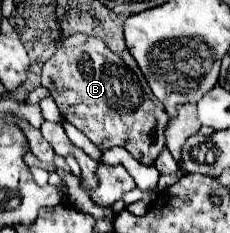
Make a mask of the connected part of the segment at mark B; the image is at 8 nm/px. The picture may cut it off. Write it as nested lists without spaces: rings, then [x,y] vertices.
[[[83,33],[67,37],[55,55],[43,65],[41,85],[51,91],[61,115],[85,133],[101,151],[119,145],[139,163],[153,165],[159,149],[163,149],[163,129],[169,119],[167,113],[155,105],[137,75],[101,39]]]

